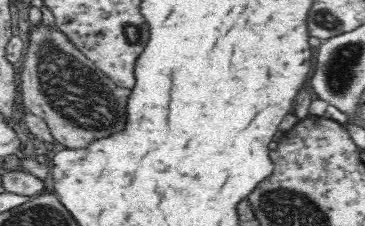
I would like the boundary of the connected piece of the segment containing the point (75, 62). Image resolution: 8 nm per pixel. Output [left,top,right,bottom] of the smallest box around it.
[18,26,132,148]

